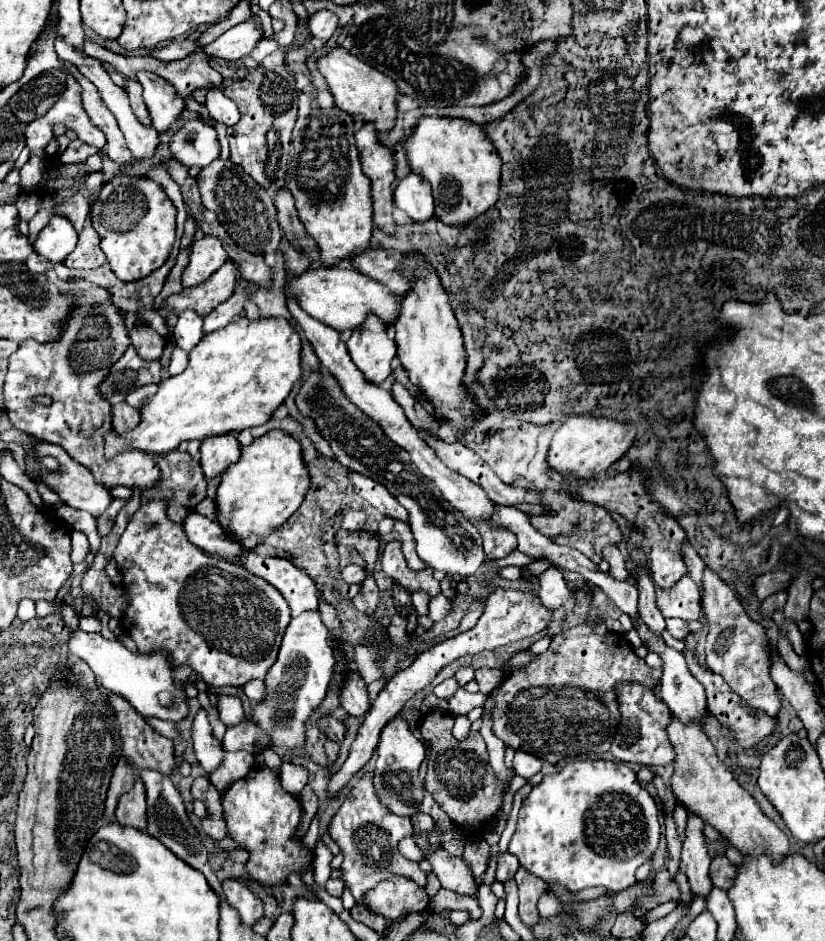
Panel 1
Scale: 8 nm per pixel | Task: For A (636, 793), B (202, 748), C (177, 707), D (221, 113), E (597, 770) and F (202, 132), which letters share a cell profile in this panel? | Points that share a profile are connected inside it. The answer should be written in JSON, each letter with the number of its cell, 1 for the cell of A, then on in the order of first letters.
{"A":1,"B":2,"C":3,"D":4,"E":1,"F":5}

